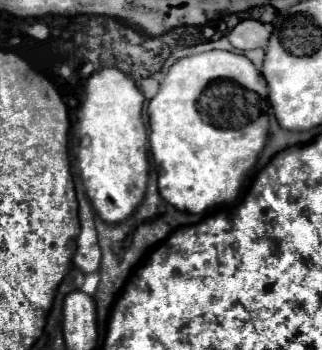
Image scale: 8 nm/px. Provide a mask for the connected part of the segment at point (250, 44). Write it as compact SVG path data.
M243 20L229 32L229 42L237 50L255 50L255 48L267 48L269 36L273 26L263 24L257 20Z

